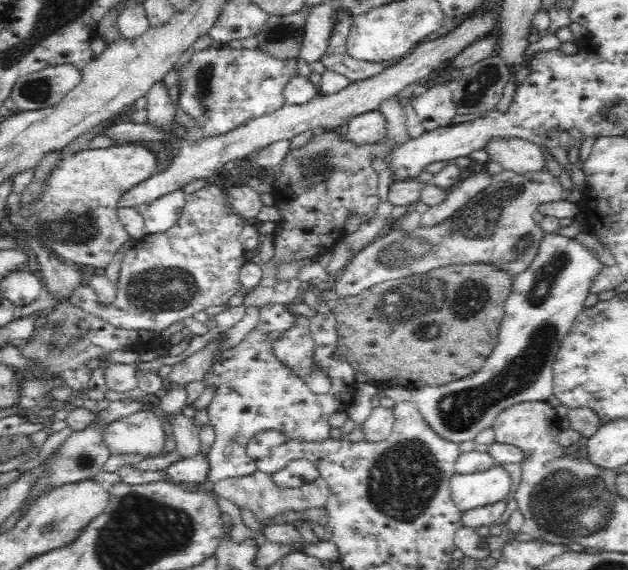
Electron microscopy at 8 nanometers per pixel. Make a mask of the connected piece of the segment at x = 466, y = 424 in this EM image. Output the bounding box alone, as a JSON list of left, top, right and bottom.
[411,233,603,445]

